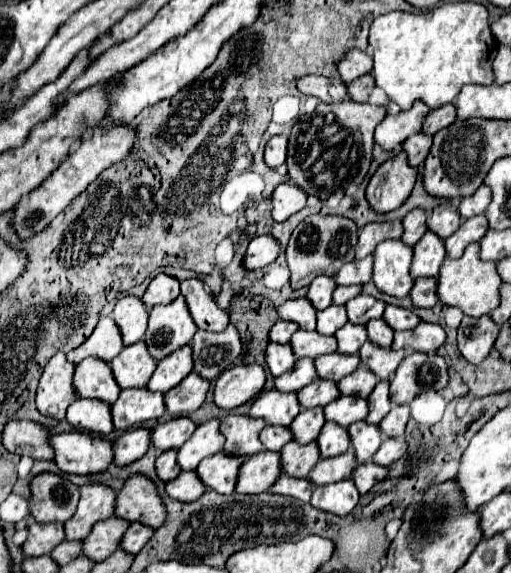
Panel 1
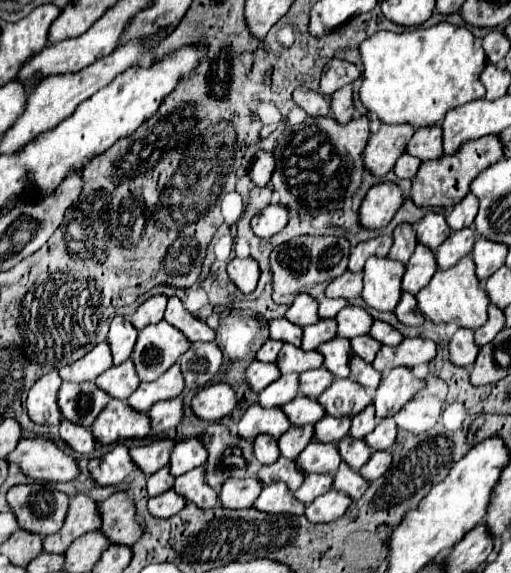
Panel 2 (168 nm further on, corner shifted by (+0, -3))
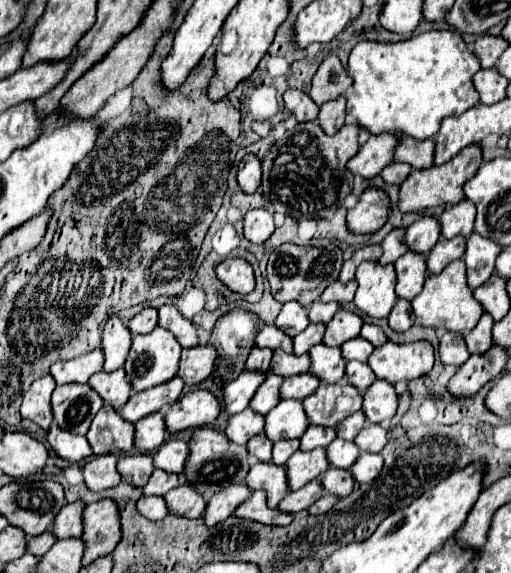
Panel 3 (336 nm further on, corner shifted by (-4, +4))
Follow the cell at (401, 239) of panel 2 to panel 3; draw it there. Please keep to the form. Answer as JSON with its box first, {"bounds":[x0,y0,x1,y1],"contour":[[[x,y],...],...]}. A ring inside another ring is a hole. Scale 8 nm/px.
{"bounds":[378,229,406,265],"contour":[[[394,229],[392,233],[388,233],[382,241],[382,257],[378,259],[380,265],[388,265],[388,263],[394,263],[400,255],[406,253],[406,245],[402,243],[402,235],[404,235],[404,229]]]}

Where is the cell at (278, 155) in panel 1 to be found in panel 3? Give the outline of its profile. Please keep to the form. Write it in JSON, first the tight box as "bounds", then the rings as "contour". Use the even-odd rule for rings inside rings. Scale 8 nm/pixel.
{"bounds":[236,155,262,193],"contour":[[[244,155],[244,159],[238,165],[238,175],[236,175],[240,189],[244,193],[254,193],[258,189],[260,175],[262,175],[260,159],[256,155]]]}

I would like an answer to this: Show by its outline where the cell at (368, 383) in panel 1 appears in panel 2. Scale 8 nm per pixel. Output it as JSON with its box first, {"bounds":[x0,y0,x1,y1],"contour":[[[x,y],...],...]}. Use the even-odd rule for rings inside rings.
{"bounds":[318,378,372,418],"contour":[[[338,378],[324,394],[318,396],[318,402],[326,408],[326,414],[340,418],[358,414],[372,402],[372,398],[364,390],[364,386],[358,384],[356,380]]]}

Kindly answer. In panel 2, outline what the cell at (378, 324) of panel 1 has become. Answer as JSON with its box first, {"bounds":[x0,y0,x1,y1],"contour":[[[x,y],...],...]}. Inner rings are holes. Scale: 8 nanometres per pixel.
{"bounds":[350,334,382,362],"contour":[[[368,334],[358,336],[358,338],[352,338],[352,340],[350,340],[350,344],[352,344],[354,354],[358,354],[360,358],[364,358],[366,362],[372,362],[372,360],[376,358],[376,354],[378,354],[378,350],[380,350],[380,346],[382,346],[378,340],[374,340],[374,338],[372,338],[372,336],[368,336]]]}

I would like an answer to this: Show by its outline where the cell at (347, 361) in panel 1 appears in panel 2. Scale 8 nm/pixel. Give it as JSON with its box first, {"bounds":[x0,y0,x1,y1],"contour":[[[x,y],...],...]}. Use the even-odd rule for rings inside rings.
{"bounds":[300,366,334,398],"contour":[[[320,366],[314,370],[306,370],[300,374],[300,394],[308,396],[308,398],[318,398],[334,380],[334,374]]]}

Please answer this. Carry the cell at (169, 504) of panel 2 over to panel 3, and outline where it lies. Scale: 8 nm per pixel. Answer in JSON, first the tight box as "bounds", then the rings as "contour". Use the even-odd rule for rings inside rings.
{"bounds":[136,495,168,521],"contour":[[[142,495],[138,499],[138,503],[136,503],[136,509],[138,509],[138,513],[142,517],[146,517],[150,521],[160,521],[160,519],[164,519],[168,515],[166,503],[164,503],[162,497],[146,497],[146,495]]]}

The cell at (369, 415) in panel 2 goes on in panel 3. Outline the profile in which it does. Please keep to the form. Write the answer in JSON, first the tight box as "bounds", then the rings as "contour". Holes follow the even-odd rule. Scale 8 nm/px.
{"bounds":[336,411,366,441],"contour":[[[362,411],[350,415],[348,419],[344,419],[342,423],[338,423],[336,427],[336,437],[340,439],[346,439],[346,441],[354,441],[354,435],[358,435],[358,431],[364,427],[366,419],[362,415]]]}

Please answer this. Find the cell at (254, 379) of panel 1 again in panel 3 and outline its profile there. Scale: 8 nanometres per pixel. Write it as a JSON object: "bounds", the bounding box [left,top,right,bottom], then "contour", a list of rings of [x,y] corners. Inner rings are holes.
{"bounds":[164,391,220,435],"contour":[[[190,391],[180,397],[174,405],[168,407],[168,415],[164,411],[164,423],[168,435],[190,429],[210,425],[220,413],[220,401],[210,391]]]}

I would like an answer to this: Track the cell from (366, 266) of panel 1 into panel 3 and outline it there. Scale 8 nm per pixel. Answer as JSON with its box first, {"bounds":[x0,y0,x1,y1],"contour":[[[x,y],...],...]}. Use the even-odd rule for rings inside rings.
{"bounds":[320,281,356,303],"contour":[[[336,281],[336,283],[332,283],[330,287],[326,287],[326,291],[322,293],[320,301],[322,301],[322,303],[330,303],[330,301],[336,301],[336,303],[350,303],[350,301],[354,299],[354,287],[356,287],[354,281],[346,283],[346,285],[340,283],[340,281]]]}

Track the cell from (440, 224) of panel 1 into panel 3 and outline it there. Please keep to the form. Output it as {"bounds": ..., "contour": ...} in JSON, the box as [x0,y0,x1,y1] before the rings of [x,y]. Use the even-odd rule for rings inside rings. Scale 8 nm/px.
{"bounds":[404,217,440,255],"contour":[[[420,217],[406,229],[406,235],[404,235],[408,249],[422,255],[428,255],[438,239],[440,239],[438,221],[434,217]]]}

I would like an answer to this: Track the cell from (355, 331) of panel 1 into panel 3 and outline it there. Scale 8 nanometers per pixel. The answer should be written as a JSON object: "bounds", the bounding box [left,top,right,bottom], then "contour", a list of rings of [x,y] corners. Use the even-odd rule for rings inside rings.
{"bounds":[308,343,346,383],"contour":[[[324,343],[314,345],[310,351],[308,373],[318,377],[320,383],[338,383],[344,379],[346,361],[340,355],[340,347],[326,347]]]}

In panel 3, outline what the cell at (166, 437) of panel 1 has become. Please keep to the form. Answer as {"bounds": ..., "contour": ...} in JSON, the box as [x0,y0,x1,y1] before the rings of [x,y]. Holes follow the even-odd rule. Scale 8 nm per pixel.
{"bounds":[118,455,154,487],"contour":[[[126,455],[118,459],[118,473],[122,479],[130,479],[128,483],[132,487],[142,487],[146,479],[150,477],[150,471],[154,469],[152,465],[152,455]]]}

